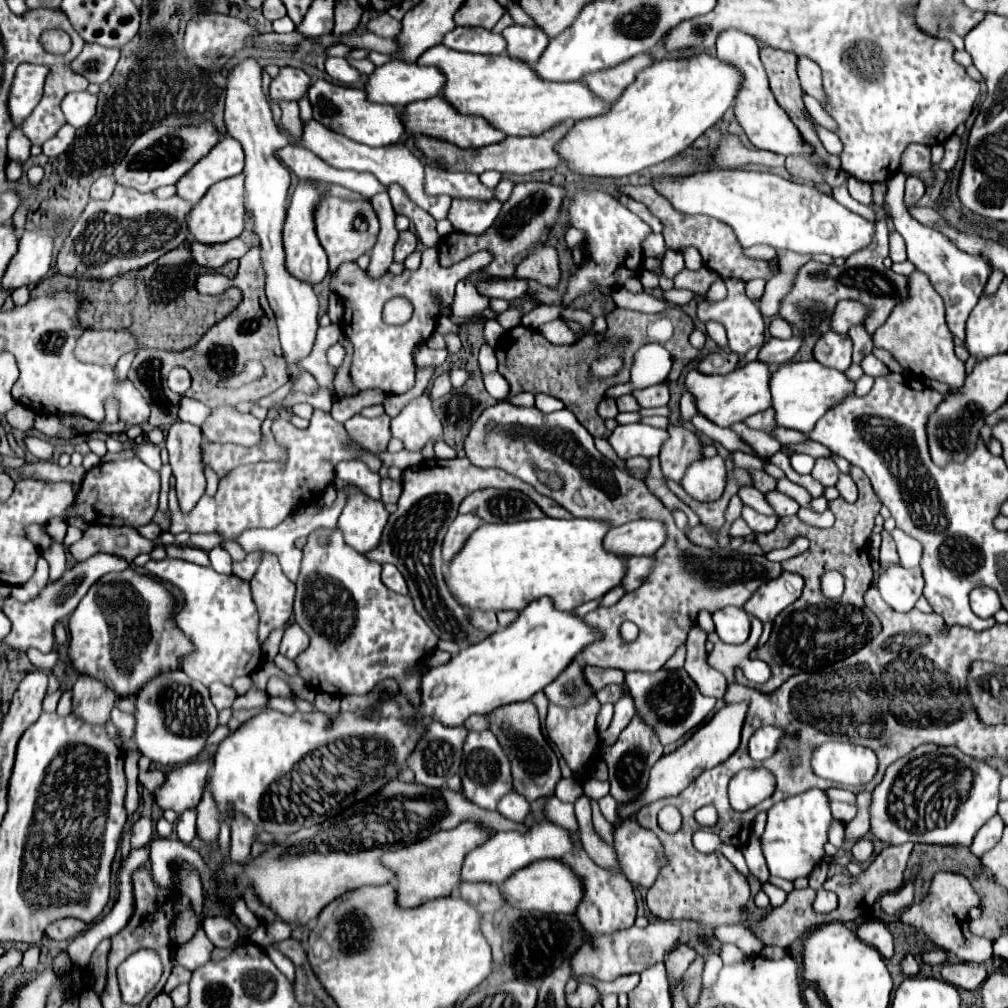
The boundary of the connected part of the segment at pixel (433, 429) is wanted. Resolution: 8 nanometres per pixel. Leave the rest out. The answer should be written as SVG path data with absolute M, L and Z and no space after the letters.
M419 396L401 410L401 426L395 426L393 436L405 444L405 450L419 452L429 438L443 432L441 420L433 414L429 396Z

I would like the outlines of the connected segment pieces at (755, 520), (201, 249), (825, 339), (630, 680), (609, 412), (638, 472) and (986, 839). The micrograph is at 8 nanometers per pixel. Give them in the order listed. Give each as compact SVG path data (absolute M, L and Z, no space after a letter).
M743 508L743 520L749 524L749 528L753 532L771 532L777 526L777 518L769 518L763 516L759 512L755 512L753 508Z
M235 238L225 244L201 244L201 242L191 244L191 252L193 252L195 262L201 266L209 266L209 268L219 268L233 258L241 258L251 248L253 246L243 242L241 238Z
M825 332L815 348L813 356L817 362L837 368L845 372L851 366L851 354L853 354L853 342L849 340L849 334L837 334L837 332Z
M661 668L657 672L625 672L625 686L633 696L637 716L655 732L663 746L677 742L683 734L697 728L717 702L711 696L703 696L693 678L683 668Z
M613 398L603 399L600 402L597 410L599 412L599 415L603 419L616 418L616 416L619 414L619 410L615 403L615 399L613 399Z
M635 456L635 458L627 460L627 468L631 470L631 476L643 478L643 472L649 470L649 462L645 458L641 458L641 456Z
M995 814L991 820L987 820L987 822L983 824L983 828L977 832L973 844L969 846L971 852L973 852L975 856L983 856L989 848L993 848L993 846L997 844L997 840L1001 838L1003 826L1005 826L1005 824L1003 824L1003 820L1001 820L999 814Z

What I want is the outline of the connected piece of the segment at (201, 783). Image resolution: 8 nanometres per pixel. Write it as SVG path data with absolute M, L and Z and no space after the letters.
M205 758L205 760L193 760L169 772L161 790L155 792L159 806L163 810L173 808L177 814L181 814L187 808L195 808L201 802L209 768L211 762Z

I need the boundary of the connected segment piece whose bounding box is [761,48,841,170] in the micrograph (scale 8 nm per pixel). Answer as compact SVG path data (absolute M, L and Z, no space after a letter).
M763 48L763 50L761 50L761 62L763 62L765 70L767 70L769 88L771 88L773 96L775 96L777 104L779 104L779 106L787 112L787 116L791 118L791 122L799 128L799 132L801 132L803 140L805 140L807 144L811 144L811 146L815 148L815 152L823 156L823 160L825 160L827 164L831 164L831 166L833 166L836 170L840 169L841 162L839 156L833 156L833 154L829 154L829 152L823 148L823 144L821 144L821 141L817 138L817 134L815 134L813 126L811 126L811 124L807 122L807 118L805 118L805 106L803 106L803 100L801 100L801 86L799 86L799 78L797 78L797 72L795 72L797 56L795 56L795 54L791 54L791 52L775 50L775 48Z

